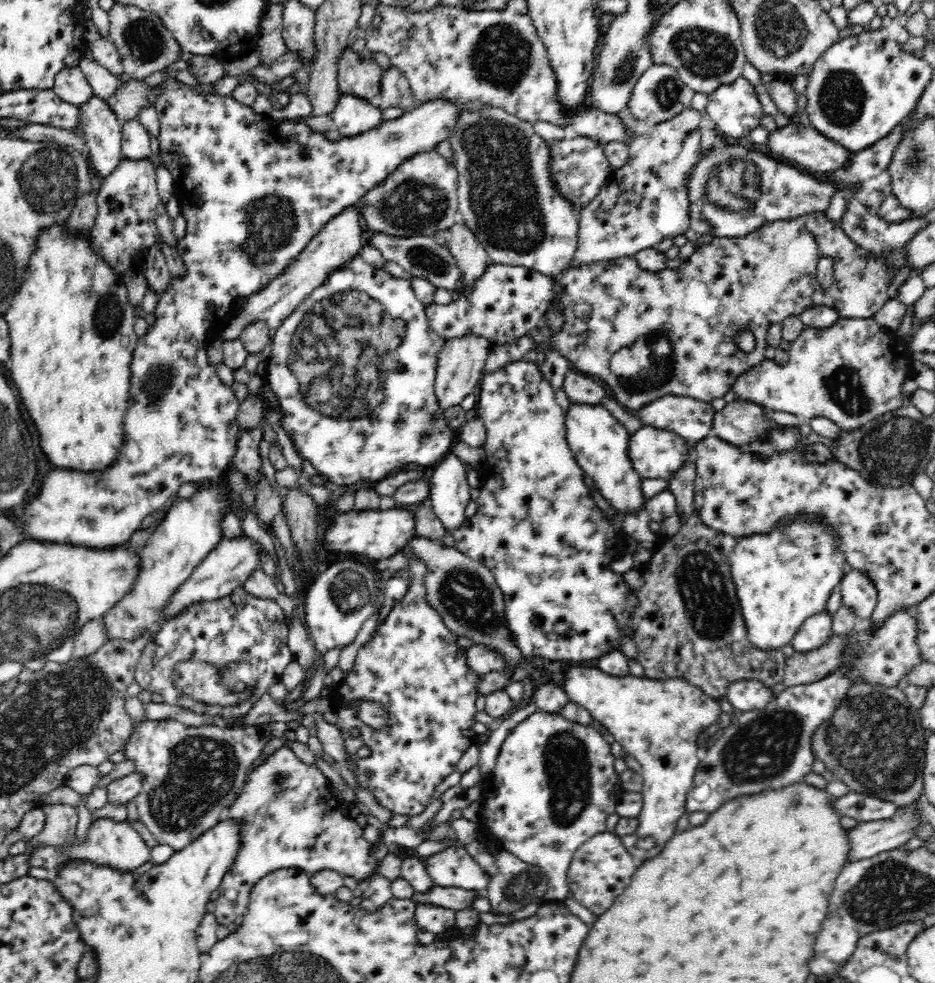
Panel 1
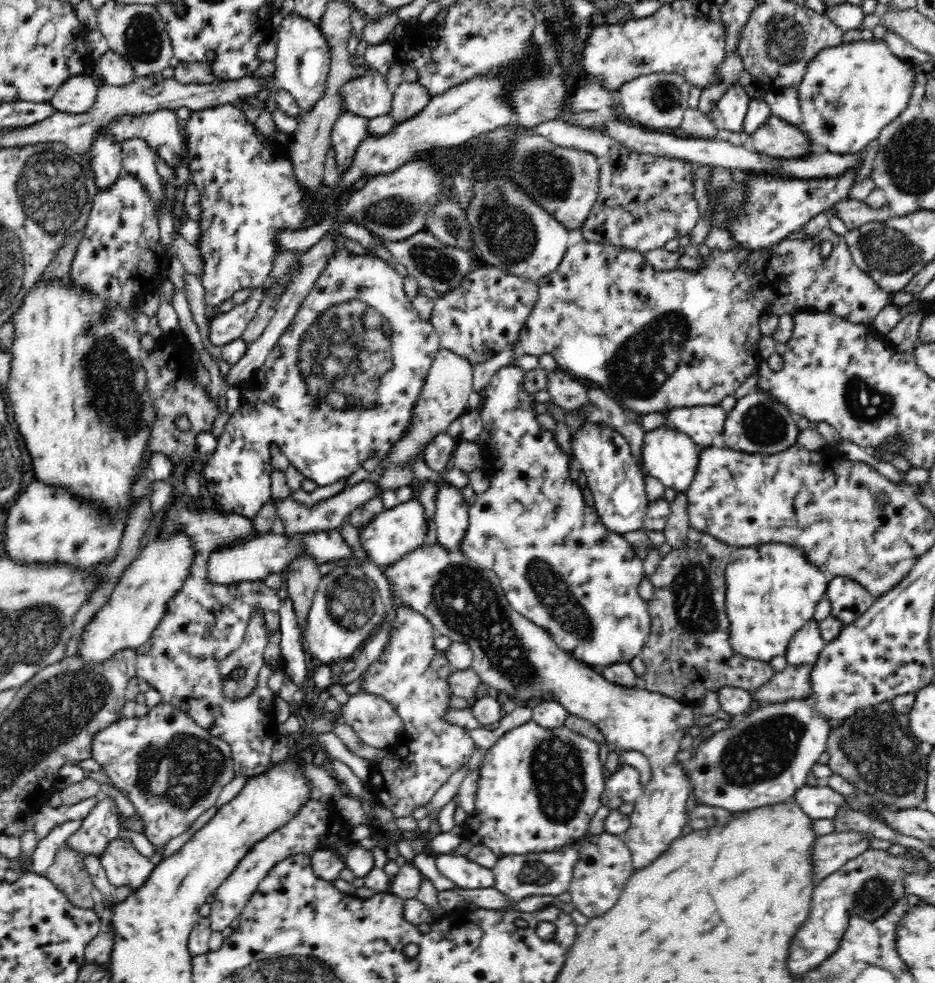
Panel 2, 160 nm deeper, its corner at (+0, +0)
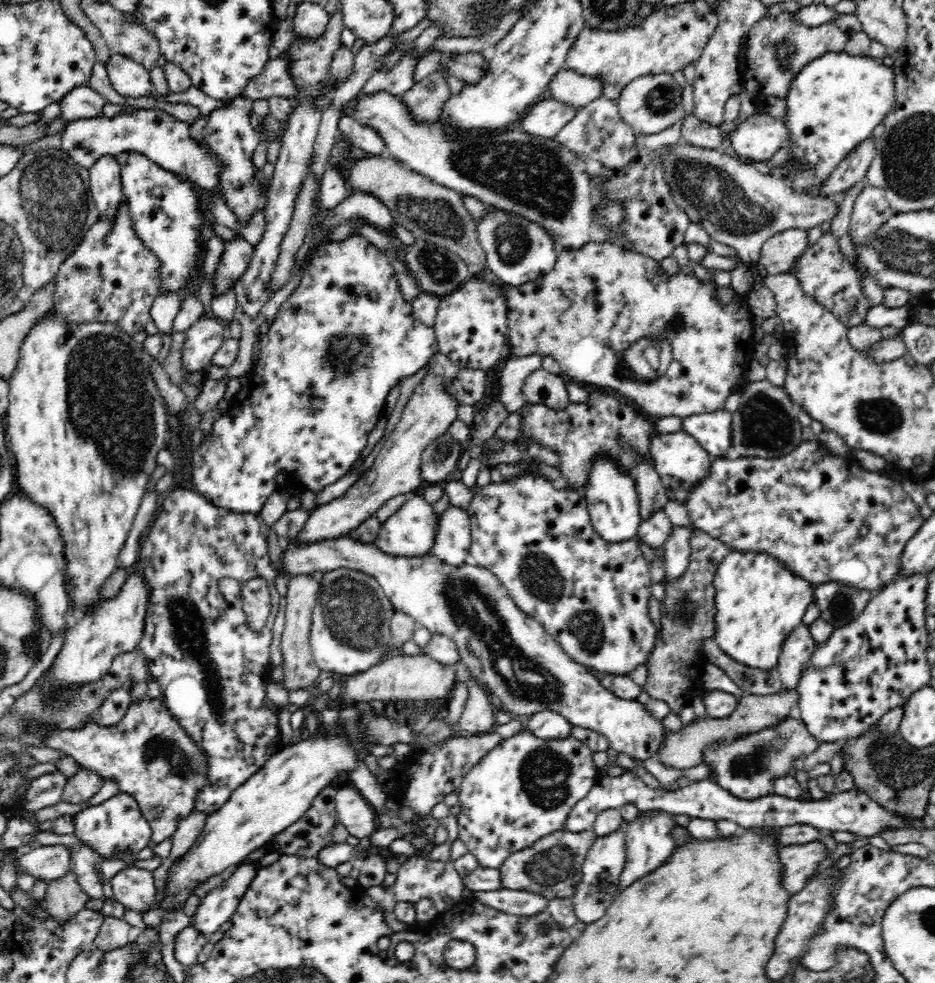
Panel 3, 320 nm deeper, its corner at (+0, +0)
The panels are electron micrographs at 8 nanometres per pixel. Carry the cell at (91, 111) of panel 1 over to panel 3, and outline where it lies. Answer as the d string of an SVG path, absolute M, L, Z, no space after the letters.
M106 155L99 158L88 172L88 192L92 193L94 205L98 209L98 220L111 223L124 202L120 165L114 155Z

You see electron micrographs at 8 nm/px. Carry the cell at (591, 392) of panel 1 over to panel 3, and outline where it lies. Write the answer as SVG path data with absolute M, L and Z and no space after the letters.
M538 365L524 378L521 393L526 403L544 405L556 411L562 410L569 403L565 381L561 374L552 374Z

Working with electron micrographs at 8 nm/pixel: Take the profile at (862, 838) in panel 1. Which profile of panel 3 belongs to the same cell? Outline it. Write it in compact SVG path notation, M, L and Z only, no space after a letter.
M820 841L778 848L778 863L782 865L782 887L794 894L805 887L804 882L826 858L826 846Z

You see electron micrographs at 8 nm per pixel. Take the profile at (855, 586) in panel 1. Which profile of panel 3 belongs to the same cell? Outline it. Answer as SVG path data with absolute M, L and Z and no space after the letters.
M836 582L822 583L815 588L813 603L820 611L819 617L835 629L858 618L872 598L868 590Z

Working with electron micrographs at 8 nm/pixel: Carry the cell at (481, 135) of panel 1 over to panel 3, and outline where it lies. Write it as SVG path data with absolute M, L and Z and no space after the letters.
M492 207L490 209L492 212L477 223L477 233L480 246L486 254L487 267L500 282L516 287L548 274L557 262L559 250L554 247L554 241L546 229L518 215L497 211Z

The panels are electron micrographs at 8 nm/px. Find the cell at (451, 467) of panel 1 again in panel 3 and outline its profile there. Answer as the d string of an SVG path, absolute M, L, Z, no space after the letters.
M450 505L440 515L438 534L431 548L436 564L466 566L470 562L471 532L469 514Z

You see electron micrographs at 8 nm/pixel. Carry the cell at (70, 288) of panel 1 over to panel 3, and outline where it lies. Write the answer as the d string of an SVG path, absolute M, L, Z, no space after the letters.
M54 313L46 316L37 322L33 329L26 335L24 342L19 350L19 359L14 372L9 379L9 405L6 415L6 438L10 452L13 454L15 474L20 494L24 494L35 504L44 507L54 518L55 524L59 529L61 541L64 541L64 557L66 557L66 572L64 572L64 585L69 605L74 610L79 609L84 614L88 614L98 606L102 606L106 599L102 599L102 590L110 580L110 576L118 570L118 555L132 530L141 499L147 492L150 476L157 468L157 456L162 448L169 446L171 436L171 417L164 399L156 386L152 376L153 358L145 356L142 349L132 339L132 336L120 331L116 323L66 323L64 319L56 317Z

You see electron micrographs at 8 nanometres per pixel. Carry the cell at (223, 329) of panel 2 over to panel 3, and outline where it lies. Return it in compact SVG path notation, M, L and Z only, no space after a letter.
M200 316L187 330L181 349L181 363L185 372L204 371L211 365L214 353L218 352L220 344L229 339L228 330L230 321L212 317Z

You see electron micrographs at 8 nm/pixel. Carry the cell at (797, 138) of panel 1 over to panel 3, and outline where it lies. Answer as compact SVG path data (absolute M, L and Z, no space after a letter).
M765 112L750 116L729 134L730 147L738 160L762 165L772 158L788 140L788 129L782 120Z

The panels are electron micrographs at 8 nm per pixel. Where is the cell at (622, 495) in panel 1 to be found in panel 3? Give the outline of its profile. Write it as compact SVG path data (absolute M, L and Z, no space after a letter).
M596 459L588 477L584 496L593 530L602 540L618 543L637 536L638 528L643 521L634 477L623 472L612 459Z

